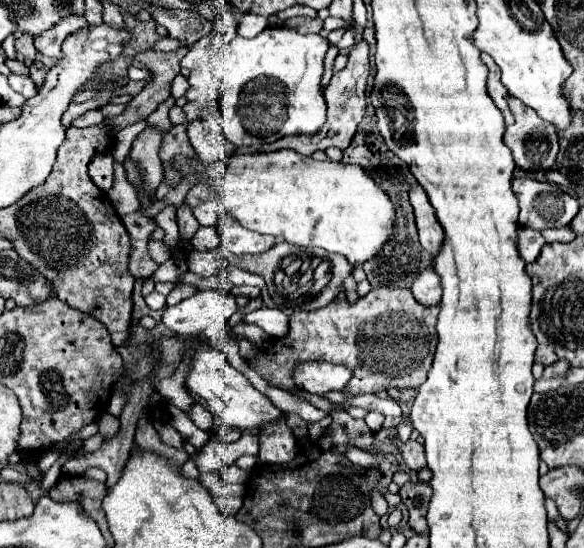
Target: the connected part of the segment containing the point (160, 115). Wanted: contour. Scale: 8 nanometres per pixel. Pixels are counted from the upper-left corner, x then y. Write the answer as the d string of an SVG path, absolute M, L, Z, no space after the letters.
M169 96L165 102L161 102L157 106L157 110L147 118L147 124L153 124L153 126L159 126L163 132L167 132L171 128L171 122L169 122L169 110L171 106L175 104L175 98Z

